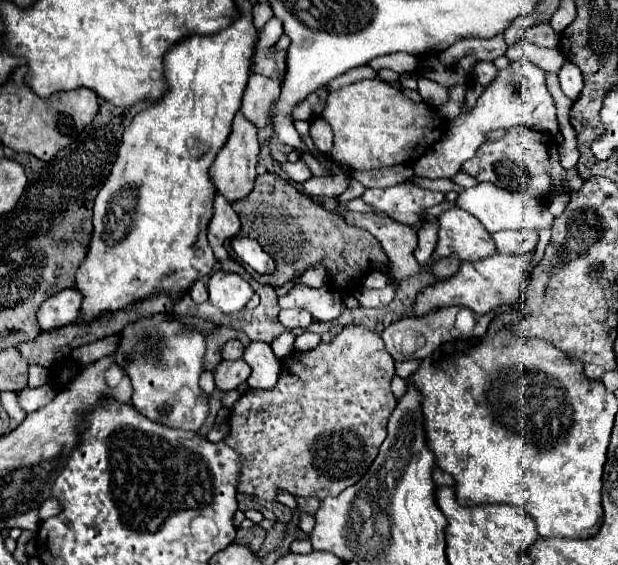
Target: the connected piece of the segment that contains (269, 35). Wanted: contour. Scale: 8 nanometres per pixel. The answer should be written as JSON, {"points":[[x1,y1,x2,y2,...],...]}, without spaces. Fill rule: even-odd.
{"points":[[271,18,261,30,259,30,259,48,261,50,269,50,283,34,283,26,281,26,281,20,279,18]]}

